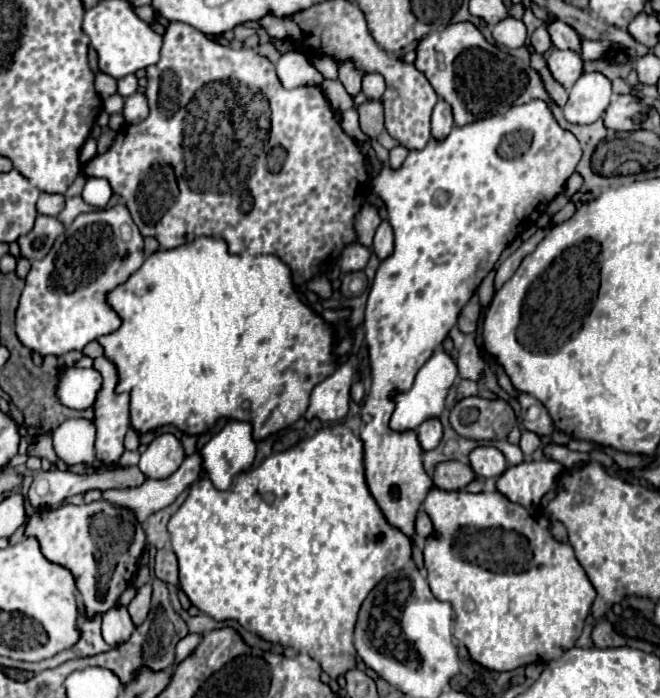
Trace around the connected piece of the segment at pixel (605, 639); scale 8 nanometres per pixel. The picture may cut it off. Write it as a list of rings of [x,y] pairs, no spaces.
[[[600,620],[592,630],[592,640],[596,648],[608,648],[608,646],[624,646],[626,640],[614,632],[612,624],[608,620]]]

